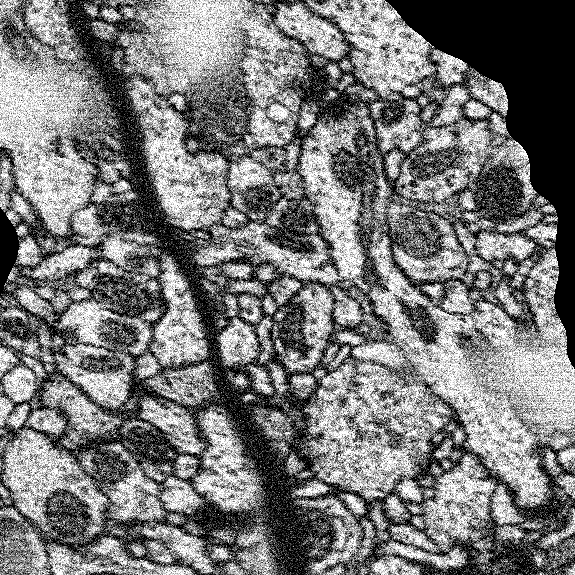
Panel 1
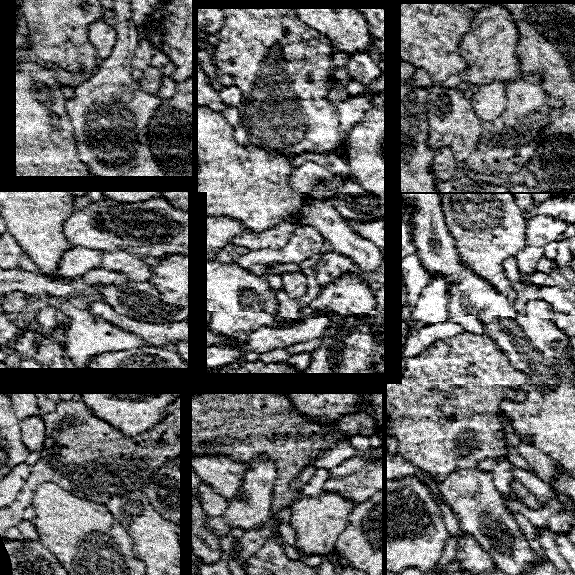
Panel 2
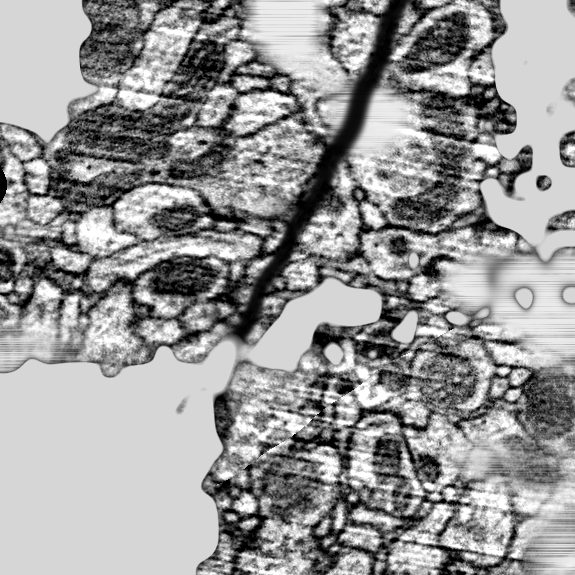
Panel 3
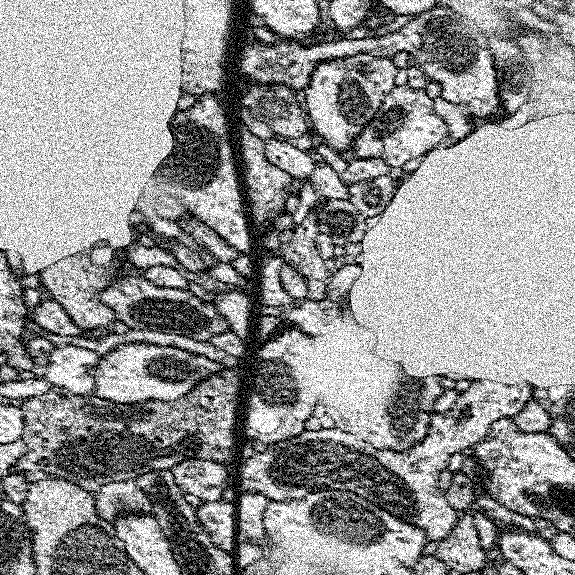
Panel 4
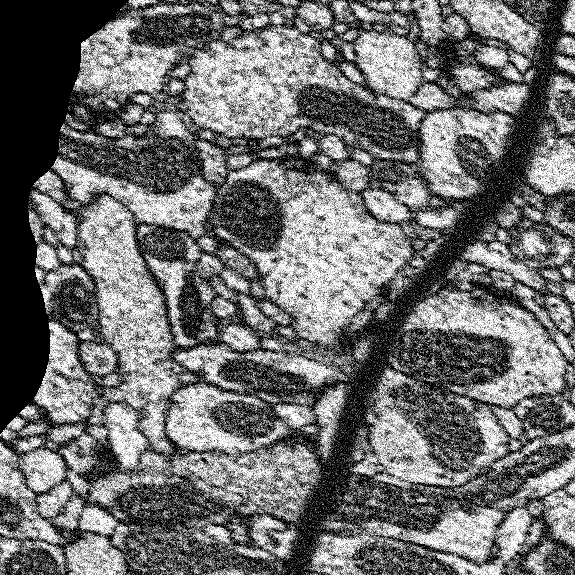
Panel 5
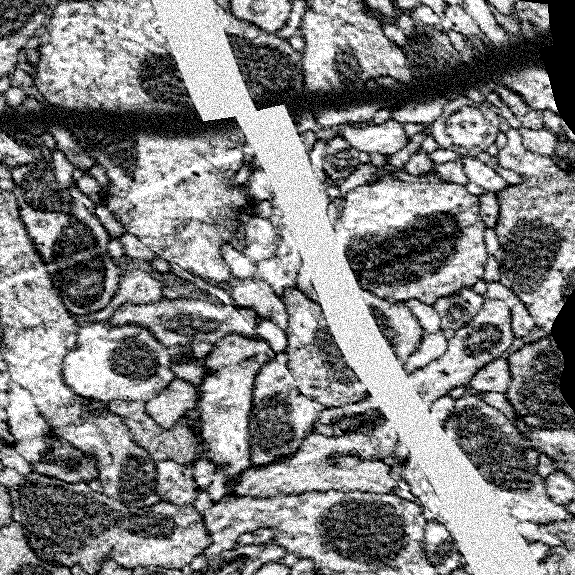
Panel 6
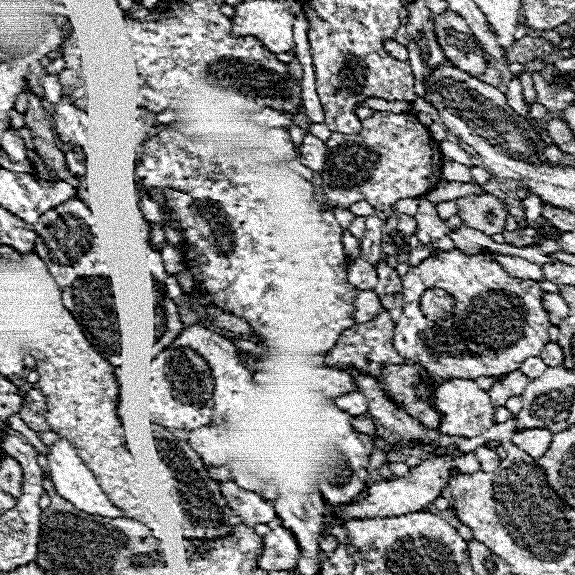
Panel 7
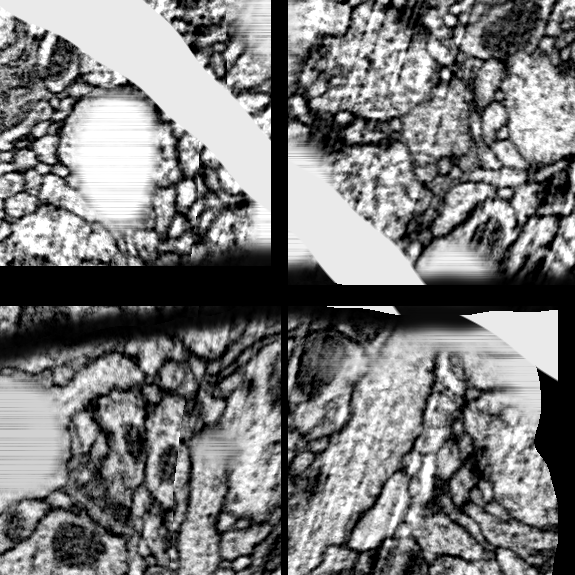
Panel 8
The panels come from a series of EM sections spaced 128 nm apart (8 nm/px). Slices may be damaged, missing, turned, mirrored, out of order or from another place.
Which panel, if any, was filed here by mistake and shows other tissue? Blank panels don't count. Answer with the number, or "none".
none

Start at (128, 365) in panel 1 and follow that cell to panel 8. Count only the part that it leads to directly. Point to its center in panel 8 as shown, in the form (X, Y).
(320, 379)

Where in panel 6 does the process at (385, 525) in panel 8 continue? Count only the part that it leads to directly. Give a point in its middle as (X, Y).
(32, 434)

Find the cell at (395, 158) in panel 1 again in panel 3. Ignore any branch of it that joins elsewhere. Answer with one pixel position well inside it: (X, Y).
(412, 412)

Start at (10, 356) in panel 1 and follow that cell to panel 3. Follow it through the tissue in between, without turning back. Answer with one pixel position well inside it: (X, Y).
(42, 209)

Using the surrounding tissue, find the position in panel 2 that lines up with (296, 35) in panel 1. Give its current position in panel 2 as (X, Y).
(331, 36)

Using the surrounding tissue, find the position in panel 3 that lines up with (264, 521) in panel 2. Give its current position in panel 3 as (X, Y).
(262, 82)

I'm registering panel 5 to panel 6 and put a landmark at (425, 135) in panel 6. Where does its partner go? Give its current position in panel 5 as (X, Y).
(490, 245)

